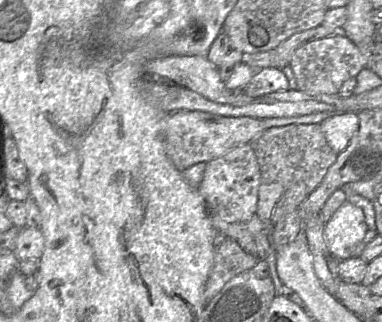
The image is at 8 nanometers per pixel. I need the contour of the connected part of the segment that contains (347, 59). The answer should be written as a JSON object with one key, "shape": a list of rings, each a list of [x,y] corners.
{"shape":[[[340,32],[300,46],[292,56],[290,67],[297,81],[297,90],[308,95],[321,95],[339,93],[342,84],[355,78],[366,64],[358,47]]]}

